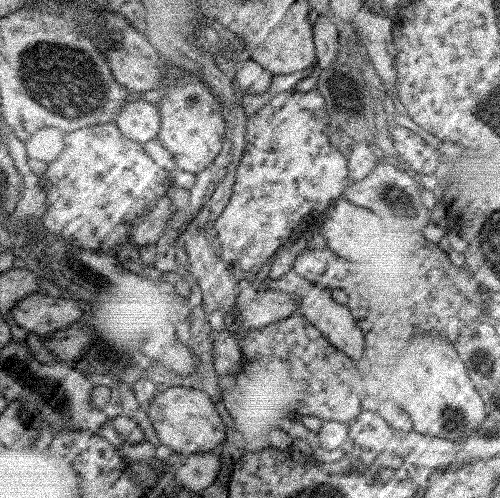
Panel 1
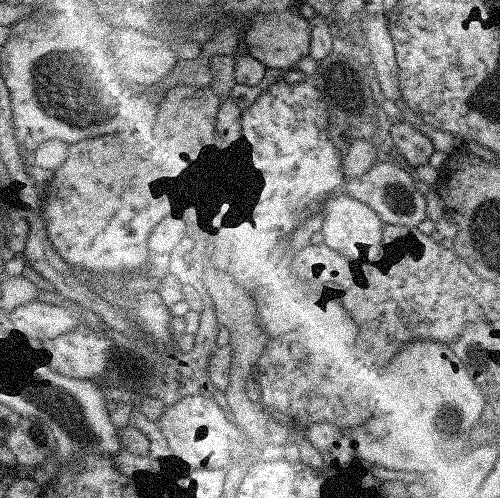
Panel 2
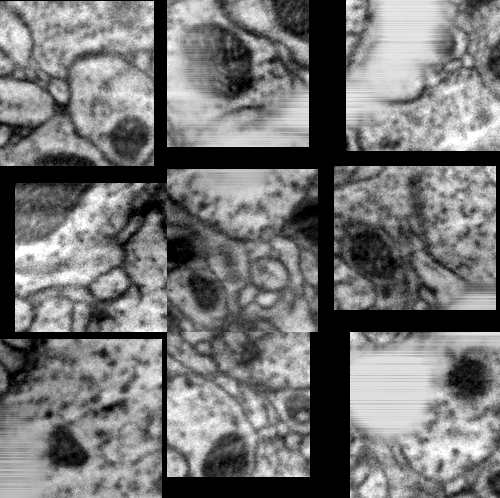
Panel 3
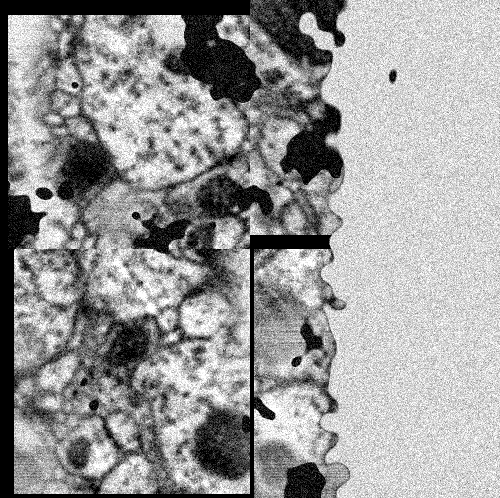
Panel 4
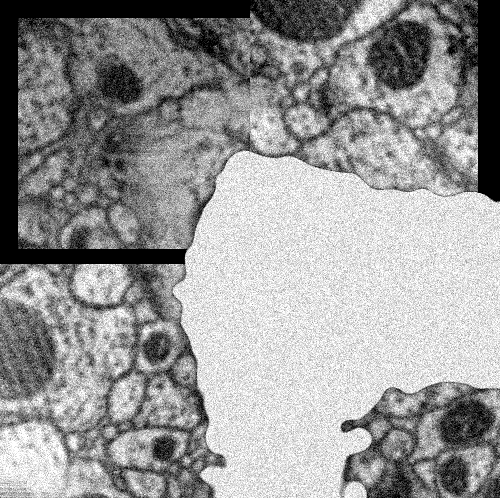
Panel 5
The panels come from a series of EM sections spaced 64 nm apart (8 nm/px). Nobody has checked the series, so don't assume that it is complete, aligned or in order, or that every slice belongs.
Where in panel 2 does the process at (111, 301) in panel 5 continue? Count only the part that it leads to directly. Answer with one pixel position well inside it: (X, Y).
(349, 227)

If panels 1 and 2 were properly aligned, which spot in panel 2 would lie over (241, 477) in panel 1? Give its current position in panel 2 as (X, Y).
(248, 487)

